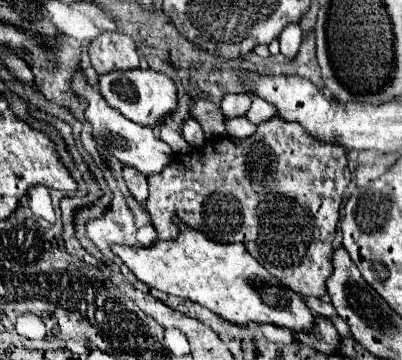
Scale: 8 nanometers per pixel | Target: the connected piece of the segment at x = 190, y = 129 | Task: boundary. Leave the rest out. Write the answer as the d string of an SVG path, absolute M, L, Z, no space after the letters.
M192 117L186 119L186 123L184 123L184 127L182 127L182 137L188 141L188 145L192 145L192 147L196 147L196 149L204 145L204 131L202 131L200 123L194 121Z

